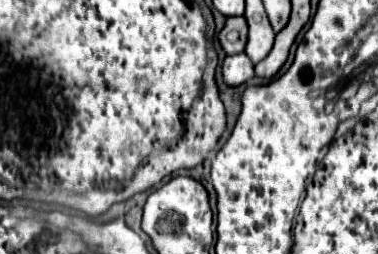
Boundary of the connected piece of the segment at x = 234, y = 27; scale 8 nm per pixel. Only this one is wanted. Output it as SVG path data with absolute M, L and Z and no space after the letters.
M229 17L219 31L219 43L225 55L237 55L245 49L247 43L247 21L245 17Z

